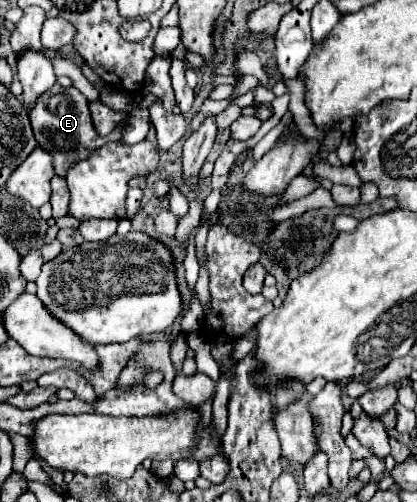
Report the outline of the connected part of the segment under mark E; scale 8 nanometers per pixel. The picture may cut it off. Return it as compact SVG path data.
M60 83L52 85L40 101L30 109L30 123L36 135L36 141L42 149L48 149L54 159L54 169L58 177L66 177L66 171L92 155L96 149L106 145L106 137L100 137L90 121L90 111L88 111L88 99L76 89L76 87L62 87Z

